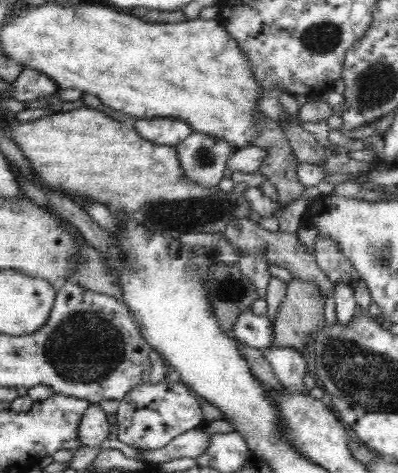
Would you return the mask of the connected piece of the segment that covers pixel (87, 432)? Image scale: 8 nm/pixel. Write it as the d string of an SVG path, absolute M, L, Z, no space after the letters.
M91 404L78 426L82 445L87 446L87 448L101 446L103 440L109 436L109 426L105 411L101 409L99 404Z

